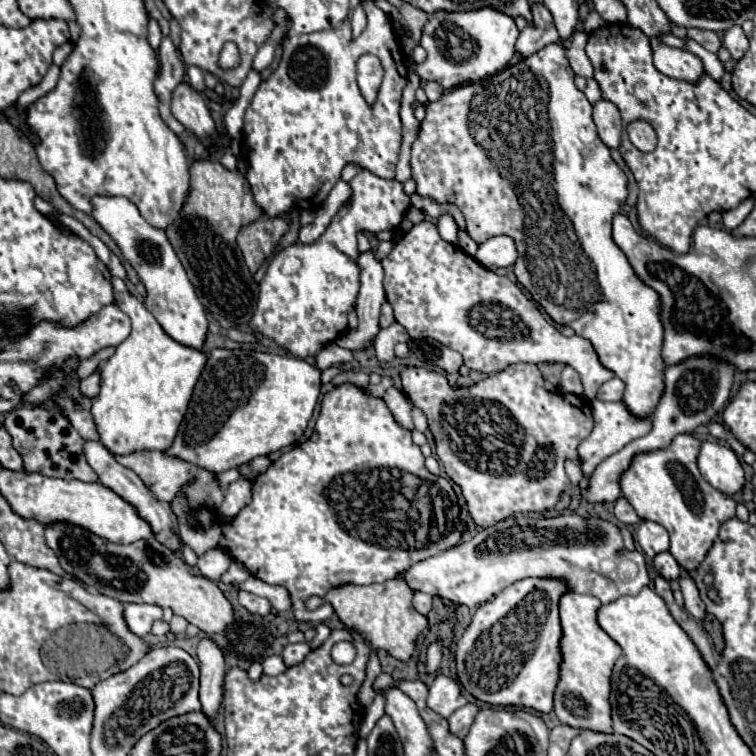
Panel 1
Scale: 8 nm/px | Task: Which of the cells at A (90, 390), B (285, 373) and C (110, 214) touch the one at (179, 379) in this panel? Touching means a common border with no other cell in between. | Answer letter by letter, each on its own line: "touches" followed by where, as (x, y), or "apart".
A: touches (100, 384)
B: touches (188, 404)
C: touches (166, 331)

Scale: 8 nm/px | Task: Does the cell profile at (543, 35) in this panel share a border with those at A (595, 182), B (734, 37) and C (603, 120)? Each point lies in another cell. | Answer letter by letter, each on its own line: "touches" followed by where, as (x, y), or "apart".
A: touches (542, 47)
B: apart
C: apart

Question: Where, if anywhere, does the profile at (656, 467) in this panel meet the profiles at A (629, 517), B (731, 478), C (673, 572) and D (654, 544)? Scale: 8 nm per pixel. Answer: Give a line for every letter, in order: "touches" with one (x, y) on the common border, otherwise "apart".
A: touches (632, 506)
B: touches (706, 479)
C: touches (675, 558)
D: touches (663, 526)

